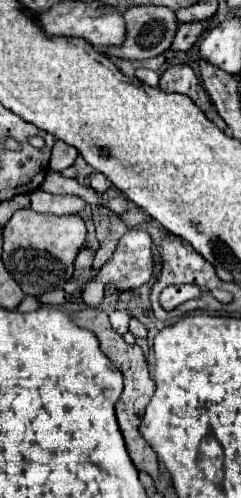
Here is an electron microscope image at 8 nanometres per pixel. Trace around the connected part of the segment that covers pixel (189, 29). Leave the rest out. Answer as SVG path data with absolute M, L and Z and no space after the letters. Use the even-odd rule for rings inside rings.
M208 20L206 22L200 22L200 24L182 24L178 30L176 30L176 36L172 40L172 46L170 50L176 52L176 50L190 50L192 44L198 40L198 36L202 34L202 30L206 28Z

